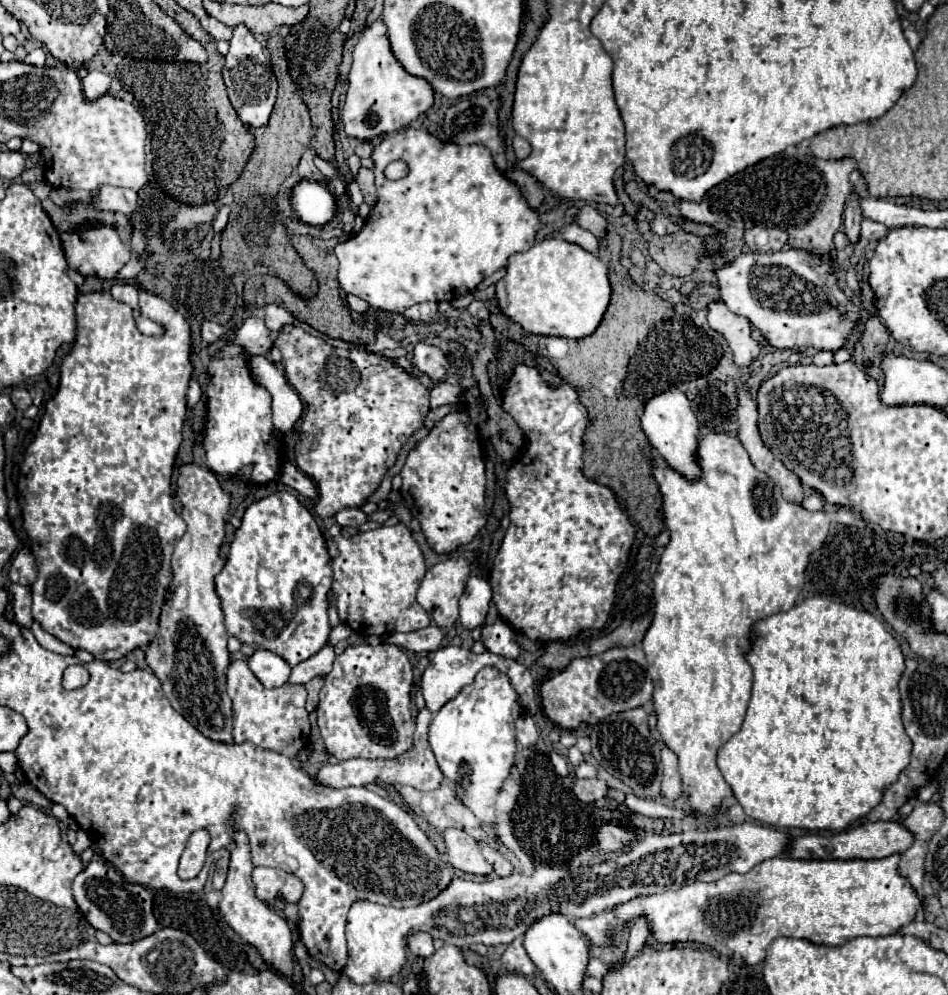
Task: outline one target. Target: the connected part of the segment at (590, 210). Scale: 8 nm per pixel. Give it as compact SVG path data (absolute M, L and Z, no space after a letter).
M583 205L581 211L579 211L579 217L577 217L577 225L581 225L583 229L589 229L597 239L603 239L605 233L607 233L609 223L595 207Z

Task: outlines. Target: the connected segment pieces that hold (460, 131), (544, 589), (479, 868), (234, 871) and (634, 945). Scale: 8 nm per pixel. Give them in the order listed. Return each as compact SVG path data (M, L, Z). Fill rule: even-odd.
M471 93L463 99L459 99L455 105L451 105L447 111L445 111L445 119L443 119L443 131L449 139L449 143L455 143L455 145L485 145L493 159L495 159L495 167L505 173L507 169L507 159L505 159L505 147L503 147L503 141L499 137L499 123L497 123L497 111L493 109L491 101L487 95L483 93Z
M517 365L515 371L513 371L513 377L509 379L509 385L505 389L505 395L503 395L503 409L515 419L515 423L519 425L521 433L525 435L527 439L527 445L525 445L525 453L523 457L529 459L523 459L523 461L517 461L509 467L507 471L507 485L505 485L505 495L507 495L507 501L509 501L509 529L505 531L505 537L501 541L501 547L499 547L499 553L493 561L493 571L491 571L491 589L493 589L493 601L497 605L497 611L499 615L503 617L505 623L509 623L515 631L521 631L525 633L529 639L535 639L539 643L547 643L547 641L553 641L553 639L561 639L561 641L567 641L575 635L579 635L581 631L585 629L601 629L605 623L607 623L607 617L609 617L609 611L613 607L613 601L615 601L615 587L617 587L617 581L621 577L621 573L625 571L625 565L629 561L629 553L631 553L631 545L633 545L633 539L635 539L635 527L631 525L627 513L621 509L621 505L617 503L617 497L615 493L605 487L605 485L599 485L591 479L587 479L583 475L583 433L585 433L585 427L589 423L589 413L585 409L585 405L581 405L579 401L579 395L577 391L569 385L569 383L563 383L561 387L549 387L537 367L531 367L531 365Z
M447 829L443 833L445 845L447 845L447 863L463 873L473 875L489 875L493 873L493 867L485 861L479 845L473 837L469 837L461 829Z
M235 829L231 837L235 841L235 849L231 849L227 881L225 881L225 887L223 887L223 901L219 903L221 915L225 917L229 927L235 933L241 935L243 941L257 947L257 951L263 955L263 959L267 963L271 963L283 975L291 975L293 973L293 955L291 955L293 941L291 941L289 925L287 925L287 921L283 917L273 913L263 901L259 901L255 897L255 887L253 887L253 881L251 881L251 871L253 871L251 847L249 847L247 835L241 829Z
M639 917L637 919L637 923L633 923L631 925L631 929L629 929L629 951L627 951L627 959L631 959L631 957L635 957L639 951L641 951L641 947L643 947L643 943L647 941L651 937L651 929L649 929L649 923L647 923L647 919L645 917Z

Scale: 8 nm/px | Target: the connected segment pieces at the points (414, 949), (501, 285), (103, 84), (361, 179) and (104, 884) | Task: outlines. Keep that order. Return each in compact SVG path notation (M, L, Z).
M415 933L415 935L411 935L411 939L409 939L409 949L411 949L411 953L413 955L417 955L417 957L429 957L429 955L433 955L433 939L431 939L431 935L429 933Z
M559 237L545 239L541 243L535 243L525 253L511 255L507 273L497 283L497 299L499 299L503 313L509 319L513 319L515 323L519 323L529 333L581 339L581 337L591 335L599 327L599 323L607 311L607 305L611 299L607 265L599 257L595 257L593 253L585 251L583 247L579 247L575 243L569 243Z
M89 71L89 75L83 79L83 95L87 101L95 101L103 97L109 91L111 77L103 71Z
M361 167L359 169L359 175L355 179L357 179L359 187L361 187L361 193L365 197L365 203L373 207L377 203L377 191L375 191L375 175L373 175L373 171Z
M91 861L75 877L73 897L81 913L87 917L87 921L95 929L111 935L111 939L117 943L133 943L159 929L159 923L151 907L151 893L143 885L129 883L127 879L123 879L123 875L117 873L117 869L111 863Z

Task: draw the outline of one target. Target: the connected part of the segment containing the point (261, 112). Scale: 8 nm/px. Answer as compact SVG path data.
M237 25L233 29L233 39L229 41L229 45L231 47L229 53L225 55L225 65L223 65L223 79L227 85L231 105L245 125L263 127L269 121L277 97L277 79L271 71L263 45L255 39L255 35L245 25Z

